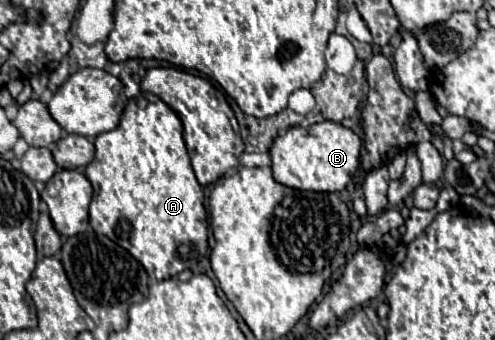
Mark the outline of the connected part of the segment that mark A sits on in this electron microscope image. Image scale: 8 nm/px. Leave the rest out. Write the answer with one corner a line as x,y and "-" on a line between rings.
140,92
136,98
128,100
126,108
124,108
124,114
122,114
122,120
118,124
118,128
110,130
110,132
102,132
100,136
96,136
96,156
94,160
86,166
86,178
92,182
94,186
94,198
90,202
90,224
94,228
94,232
98,234
104,234
108,236
110,240
114,240
116,244
120,244
122,248
126,248
144,268
150,276
158,278
158,280
164,280
164,278
174,278
178,276
182,270
190,268
190,270
196,270
198,268
198,262
200,258
207,253
208,245
208,216
206,216
206,208
204,208
204,192
202,192
202,186
198,184
196,176
194,176
194,170
190,166
190,156
188,156
188,150
186,150
186,144
184,144
184,138
182,138
182,122
178,118
178,114
168,106
164,104
156,94
150,94
150,92

